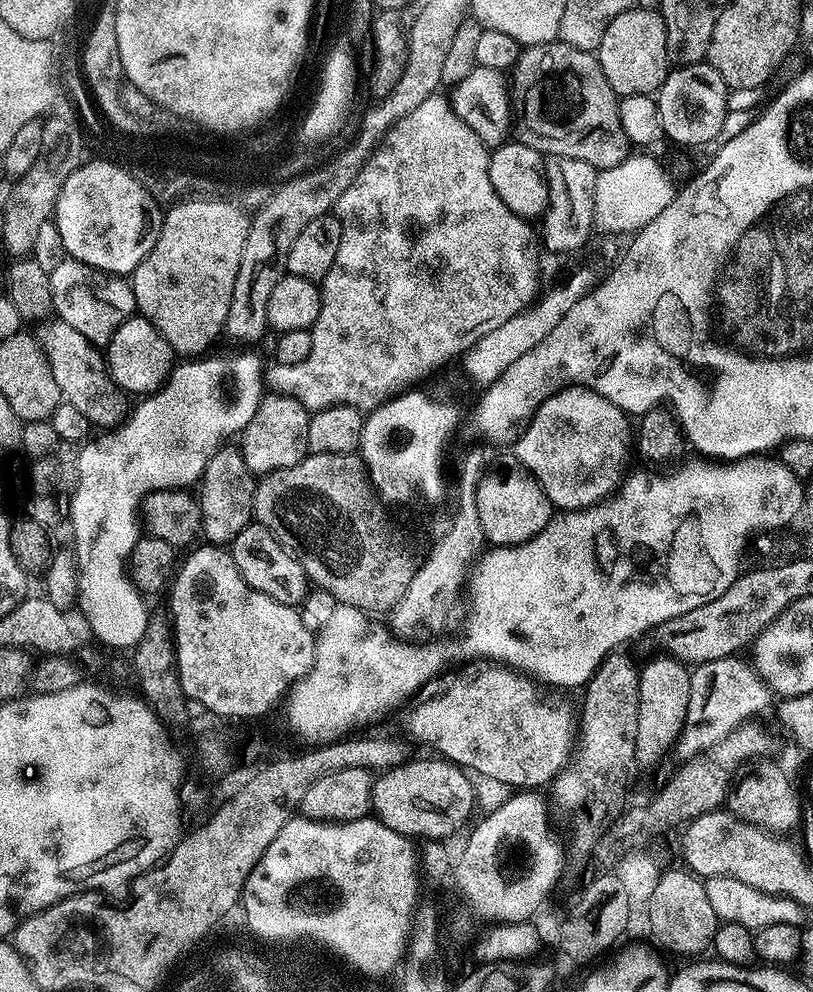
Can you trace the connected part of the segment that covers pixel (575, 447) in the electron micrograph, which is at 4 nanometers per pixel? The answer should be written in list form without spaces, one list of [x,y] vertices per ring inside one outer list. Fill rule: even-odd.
[[[563,388],[561,392],[546,398],[542,406],[538,406],[532,420],[516,439],[514,455],[522,462],[522,466],[526,466],[526,470],[530,470],[532,477],[542,486],[546,498],[550,498],[550,502],[557,509],[588,508],[611,496],[622,482],[628,448],[630,452],[628,423],[630,420],[625,412],[614,406],[614,402],[602,398],[602,394],[589,388]]]

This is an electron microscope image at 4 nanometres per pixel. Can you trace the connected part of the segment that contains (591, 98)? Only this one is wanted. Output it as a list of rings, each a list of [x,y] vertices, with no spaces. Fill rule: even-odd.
[[[563,42],[534,44],[520,53],[515,68],[510,72],[510,99],[514,117],[514,136],[535,152],[552,158],[565,156],[586,162],[596,169],[618,166],[630,154],[626,130],[618,118],[617,97],[610,94],[606,74],[602,74],[599,59],[586,50],[578,50]]]

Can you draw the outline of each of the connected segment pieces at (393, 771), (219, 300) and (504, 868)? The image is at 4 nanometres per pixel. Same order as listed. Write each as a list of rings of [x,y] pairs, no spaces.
[[[412,758],[406,764],[381,771],[372,782],[371,811],[375,819],[409,838],[426,836],[428,841],[438,842],[442,836],[454,835],[467,822],[476,796],[465,769],[451,760],[435,759]]]
[[[187,200],[171,205],[163,213],[158,242],[130,273],[130,283],[139,315],[158,329],[162,338],[166,338],[166,342],[172,347],[173,353],[180,358],[200,358],[224,332],[224,323],[234,294],[234,278],[238,278],[242,246],[246,242],[250,220],[232,202],[227,204],[224,200]]]
[[[520,790],[515,794],[512,794],[512,797],[509,800],[504,800],[492,813],[489,814],[485,820],[480,820],[476,824],[476,829],[469,834],[468,837],[463,841],[464,845],[467,847],[467,852],[465,852],[464,860],[460,862],[460,867],[457,868],[456,876],[459,877],[460,888],[464,889],[464,892],[467,892],[468,896],[471,897],[472,905],[475,905],[475,908],[478,909],[478,917],[481,921],[483,920],[492,920],[490,921],[493,925],[497,924],[517,924],[523,920],[531,921],[533,919],[532,915],[539,910],[540,907],[544,904],[544,899],[552,892],[552,887],[555,886],[556,882],[560,878],[560,870],[562,868],[561,860],[563,862],[564,856],[562,853],[562,844],[556,841],[556,836],[552,833],[552,828],[548,825],[548,812],[550,816],[550,808],[546,803],[544,805],[544,800],[540,797],[541,793],[536,790]]]

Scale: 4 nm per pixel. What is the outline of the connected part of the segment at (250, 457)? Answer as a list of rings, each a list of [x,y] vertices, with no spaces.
[[[265,394],[254,418],[238,436],[238,447],[252,475],[259,478],[274,470],[286,470],[309,455],[306,433],[310,431],[309,410],[292,396]]]

